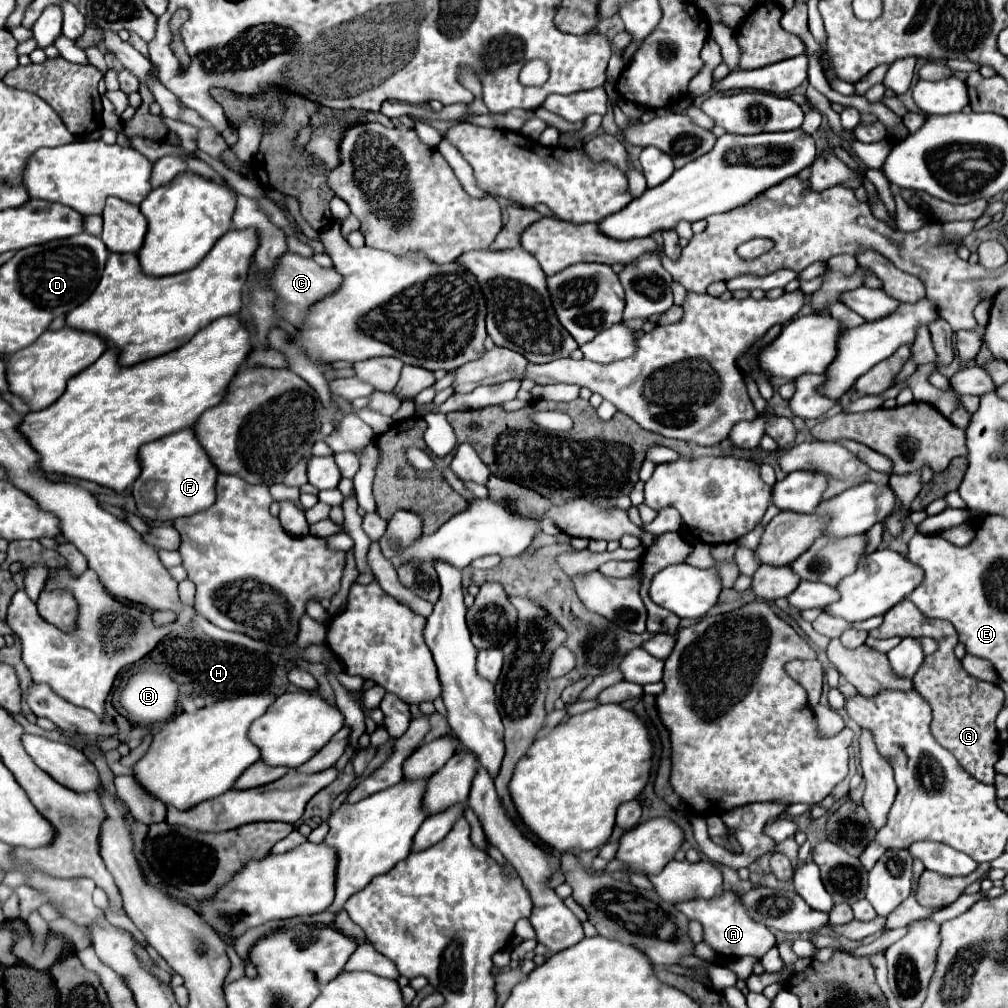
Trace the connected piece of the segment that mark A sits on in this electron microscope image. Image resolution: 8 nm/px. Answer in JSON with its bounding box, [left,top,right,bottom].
[676,891,776,959]

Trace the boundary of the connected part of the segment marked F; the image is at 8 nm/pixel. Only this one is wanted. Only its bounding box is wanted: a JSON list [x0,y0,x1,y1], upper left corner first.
[132,427,218,521]

